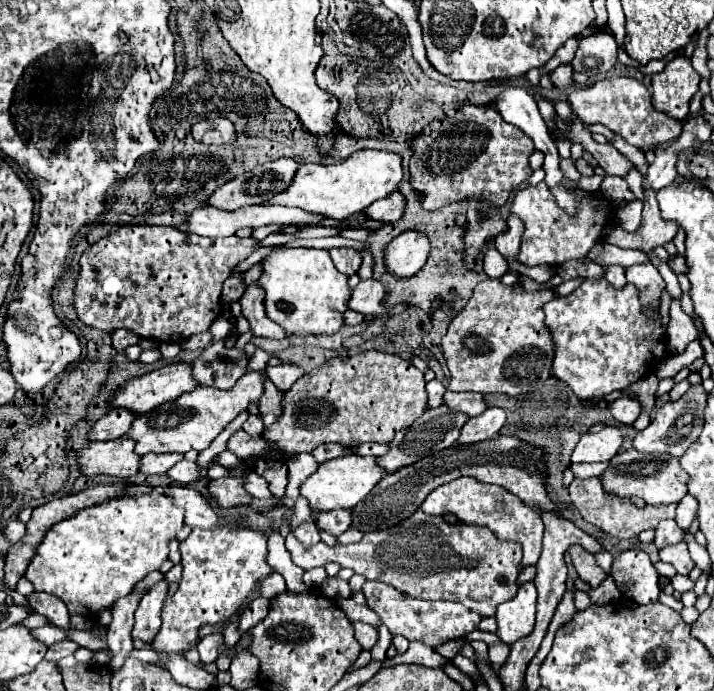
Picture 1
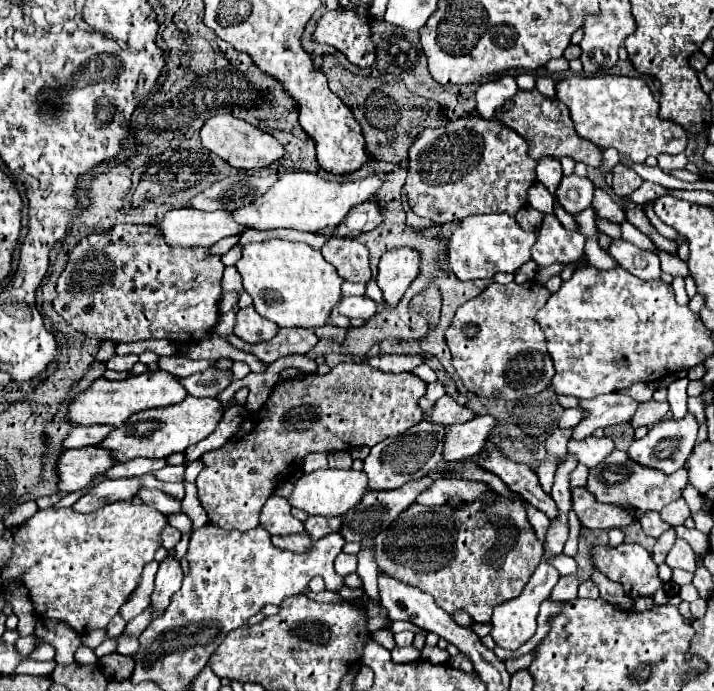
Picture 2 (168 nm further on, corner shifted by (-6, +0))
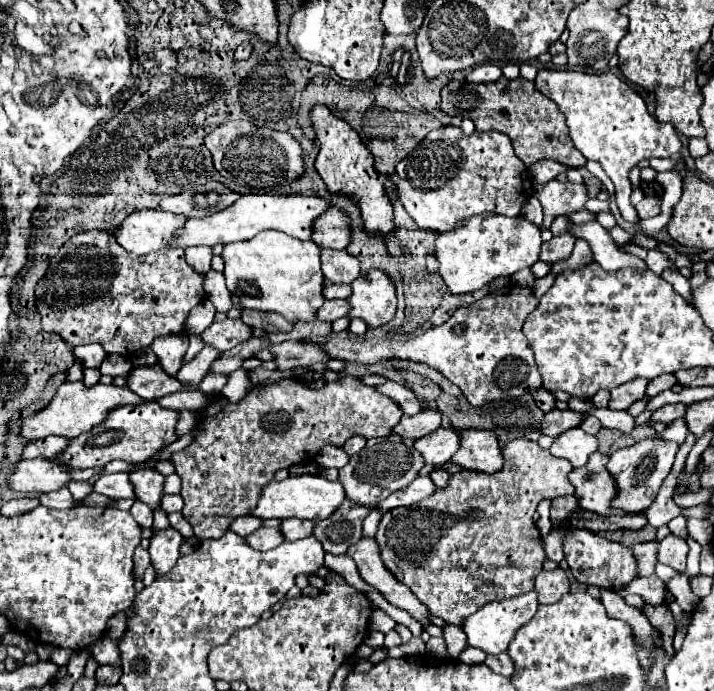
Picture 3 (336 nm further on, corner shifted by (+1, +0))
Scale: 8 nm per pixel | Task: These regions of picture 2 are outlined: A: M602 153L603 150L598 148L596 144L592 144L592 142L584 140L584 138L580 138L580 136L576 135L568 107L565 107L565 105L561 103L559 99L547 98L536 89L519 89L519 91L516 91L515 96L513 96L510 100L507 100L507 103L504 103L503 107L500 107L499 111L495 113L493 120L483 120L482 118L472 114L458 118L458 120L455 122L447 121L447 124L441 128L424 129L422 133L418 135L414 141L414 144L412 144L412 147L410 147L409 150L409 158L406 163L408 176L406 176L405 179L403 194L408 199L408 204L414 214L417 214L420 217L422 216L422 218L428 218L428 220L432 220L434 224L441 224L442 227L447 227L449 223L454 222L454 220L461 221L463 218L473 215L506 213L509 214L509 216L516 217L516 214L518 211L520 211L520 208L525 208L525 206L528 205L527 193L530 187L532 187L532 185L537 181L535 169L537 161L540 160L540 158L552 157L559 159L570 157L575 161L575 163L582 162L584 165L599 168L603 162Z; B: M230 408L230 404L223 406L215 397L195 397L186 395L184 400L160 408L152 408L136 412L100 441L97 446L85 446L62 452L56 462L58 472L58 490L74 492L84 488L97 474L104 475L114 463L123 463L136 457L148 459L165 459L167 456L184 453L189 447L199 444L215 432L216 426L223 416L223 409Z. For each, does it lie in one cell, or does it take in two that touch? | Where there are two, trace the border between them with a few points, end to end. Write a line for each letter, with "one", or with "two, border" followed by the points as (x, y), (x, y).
A: two, border (493, 120), (499, 120), (515, 131), (527, 144), (527, 153), (536, 161)
B: two, border (98, 446), (105, 448), (115, 462)

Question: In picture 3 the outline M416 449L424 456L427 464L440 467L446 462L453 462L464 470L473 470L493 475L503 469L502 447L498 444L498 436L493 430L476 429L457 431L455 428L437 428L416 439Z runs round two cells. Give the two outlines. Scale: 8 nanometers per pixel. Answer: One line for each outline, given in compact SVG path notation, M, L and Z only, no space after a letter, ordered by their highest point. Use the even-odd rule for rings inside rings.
M452 427L437 428L416 439L416 449L424 456L425 462L438 468L452 460L453 455L459 451L460 444L460 431Z
M476 429L460 431L461 444L452 460L464 470L493 475L503 469L502 447L493 430Z

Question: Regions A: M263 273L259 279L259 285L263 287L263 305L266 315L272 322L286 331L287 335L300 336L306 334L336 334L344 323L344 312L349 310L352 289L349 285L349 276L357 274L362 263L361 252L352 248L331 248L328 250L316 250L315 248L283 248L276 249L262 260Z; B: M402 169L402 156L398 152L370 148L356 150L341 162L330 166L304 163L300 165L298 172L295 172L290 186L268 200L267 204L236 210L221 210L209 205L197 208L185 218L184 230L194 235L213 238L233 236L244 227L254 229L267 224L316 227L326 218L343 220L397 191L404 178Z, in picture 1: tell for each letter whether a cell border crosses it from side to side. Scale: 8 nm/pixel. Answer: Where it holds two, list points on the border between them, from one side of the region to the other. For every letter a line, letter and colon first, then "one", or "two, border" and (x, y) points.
A: two, border (329, 251), (328, 253), (333, 264), (348, 277)
B: two, border (266, 204), (277, 203), (297, 206), (303, 210), (317, 212), (326, 217)

